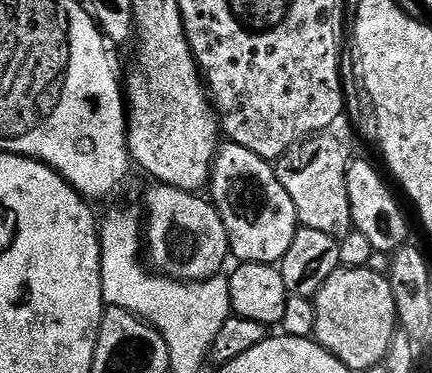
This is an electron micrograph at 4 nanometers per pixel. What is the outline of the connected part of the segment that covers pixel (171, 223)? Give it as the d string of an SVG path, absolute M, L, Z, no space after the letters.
M162 185L153 187L147 195L147 219L145 215L145 255L151 258L150 266L176 281L216 278L222 272L219 270L223 262L229 259L227 234L218 207L190 191Z

